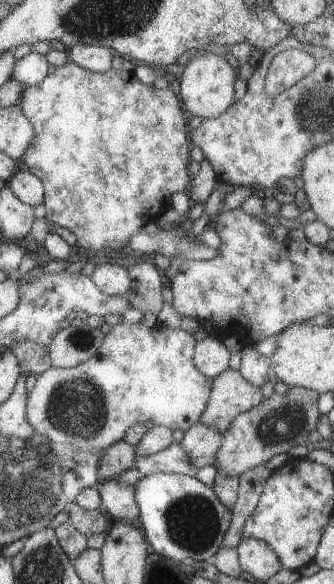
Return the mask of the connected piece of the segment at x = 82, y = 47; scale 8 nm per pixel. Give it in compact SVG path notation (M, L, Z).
M75 43L66 52L70 62L89 72L103 72L111 68L113 52L105 47Z

